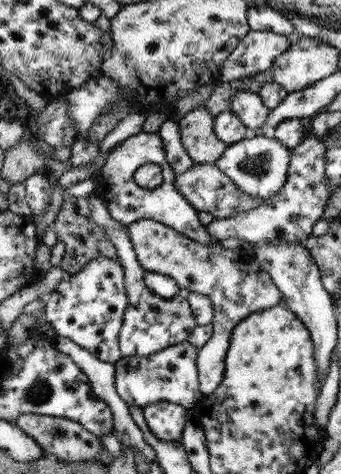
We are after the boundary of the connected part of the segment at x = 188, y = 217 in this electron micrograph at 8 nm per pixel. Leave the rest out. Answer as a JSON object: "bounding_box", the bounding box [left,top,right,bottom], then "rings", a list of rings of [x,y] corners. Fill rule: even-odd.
{"bounding_box":[94,131,221,243],"rings":[[[140,131],[124,140],[123,143],[117,144],[116,147],[116,149],[111,149],[111,154],[100,169],[99,175],[94,178],[96,185],[94,192],[107,204],[112,218],[126,226],[140,220],[154,220],[164,223],[164,225],[179,231],[180,234],[187,235],[188,238],[195,239],[200,243],[221,242],[214,240],[206,232],[205,226],[199,222],[198,211],[176,189],[177,172],[168,164],[164,142],[157,133]],[[148,163],[156,164],[162,169],[164,181],[156,189],[141,188],[134,180],[136,170]]]}

